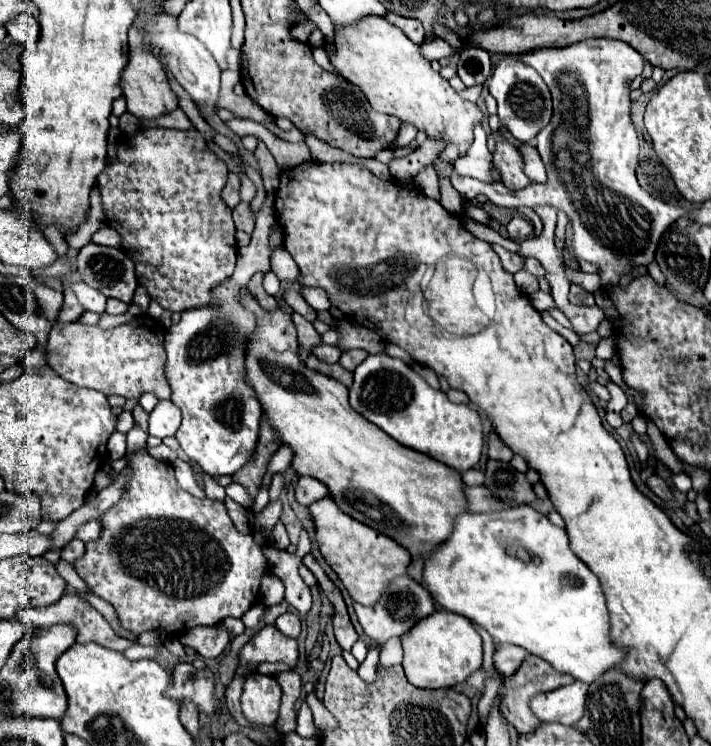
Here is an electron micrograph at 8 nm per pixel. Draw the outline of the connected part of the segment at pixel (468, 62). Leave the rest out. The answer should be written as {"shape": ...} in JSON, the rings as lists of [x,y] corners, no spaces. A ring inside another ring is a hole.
{"shape":[[[465,48],[459,52],[457,74],[465,86],[483,84],[491,74],[491,56],[481,48]]]}

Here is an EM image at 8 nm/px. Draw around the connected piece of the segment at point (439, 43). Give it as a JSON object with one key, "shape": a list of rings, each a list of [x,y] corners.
{"shape":[[[425,38],[419,48],[427,60],[441,60],[455,54],[455,48],[451,48],[451,44],[447,44],[443,38]]]}

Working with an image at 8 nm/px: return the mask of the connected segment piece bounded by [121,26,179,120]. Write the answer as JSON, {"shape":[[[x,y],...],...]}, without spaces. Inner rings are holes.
{"shape":[[[131,26],[128,31],[129,62],[121,72],[121,90],[127,100],[127,112],[131,112],[137,118],[153,120],[161,114],[167,114],[179,106],[177,94],[171,90],[167,74],[159,62],[159,58],[153,54],[153,50],[147,46],[143,34]]]}

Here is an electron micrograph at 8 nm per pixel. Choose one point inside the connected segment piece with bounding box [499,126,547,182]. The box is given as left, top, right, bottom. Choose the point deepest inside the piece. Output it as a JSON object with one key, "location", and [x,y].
{"location":[534,168]}

